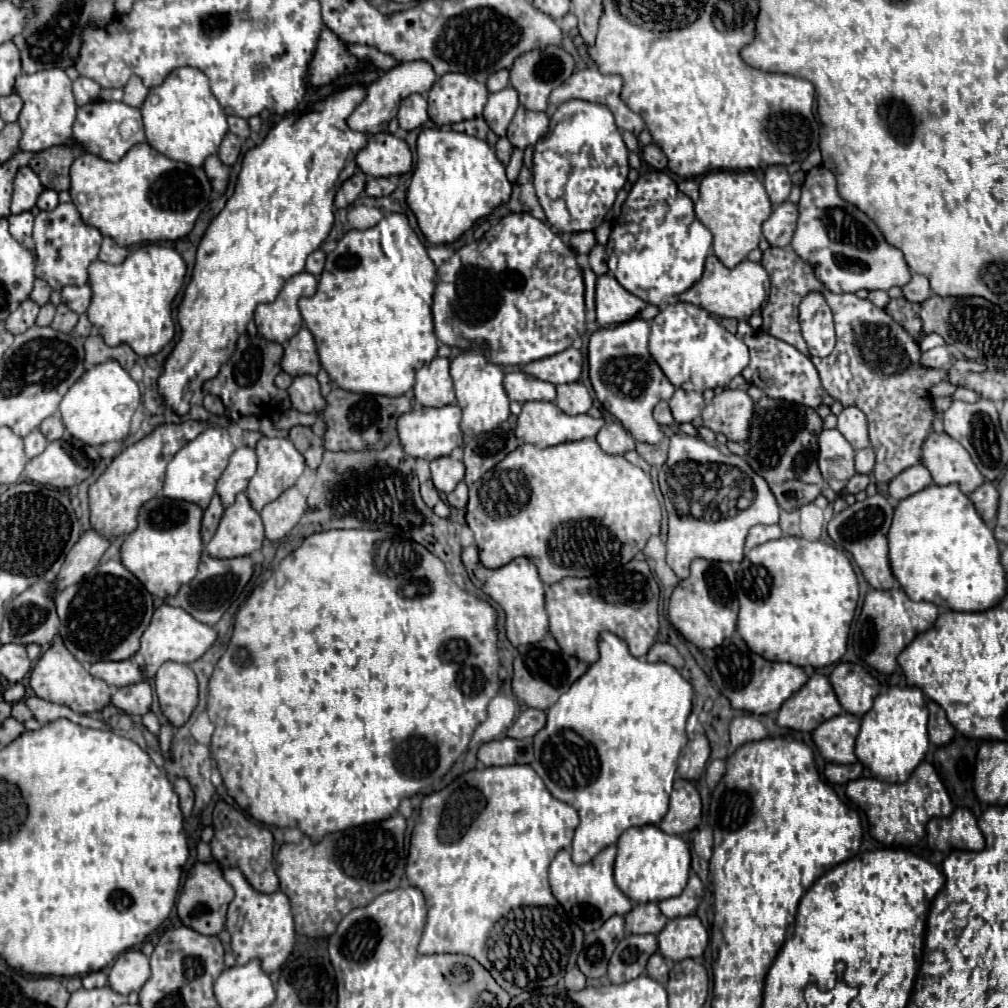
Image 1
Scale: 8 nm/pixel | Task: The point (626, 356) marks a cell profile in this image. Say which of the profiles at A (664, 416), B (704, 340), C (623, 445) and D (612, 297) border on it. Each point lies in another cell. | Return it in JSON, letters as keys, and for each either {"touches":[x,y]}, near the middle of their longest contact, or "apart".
{"A":{"touches":[654,418]},"B":{"touches":[656,360]},"C":{"touches":[625,428]},"D":{"touches":[620,323]}}

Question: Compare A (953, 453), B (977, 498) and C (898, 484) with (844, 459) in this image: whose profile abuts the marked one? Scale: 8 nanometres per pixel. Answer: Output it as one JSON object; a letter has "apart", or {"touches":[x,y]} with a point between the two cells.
{"A":"apart","B":"apart","C":"apart"}

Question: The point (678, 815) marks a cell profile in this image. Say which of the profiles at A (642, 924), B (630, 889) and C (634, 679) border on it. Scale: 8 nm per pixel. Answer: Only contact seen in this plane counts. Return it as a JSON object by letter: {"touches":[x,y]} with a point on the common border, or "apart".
{"A":"apart","B":{"touches":[668,832]},"C":{"touches":[668,801]}}

